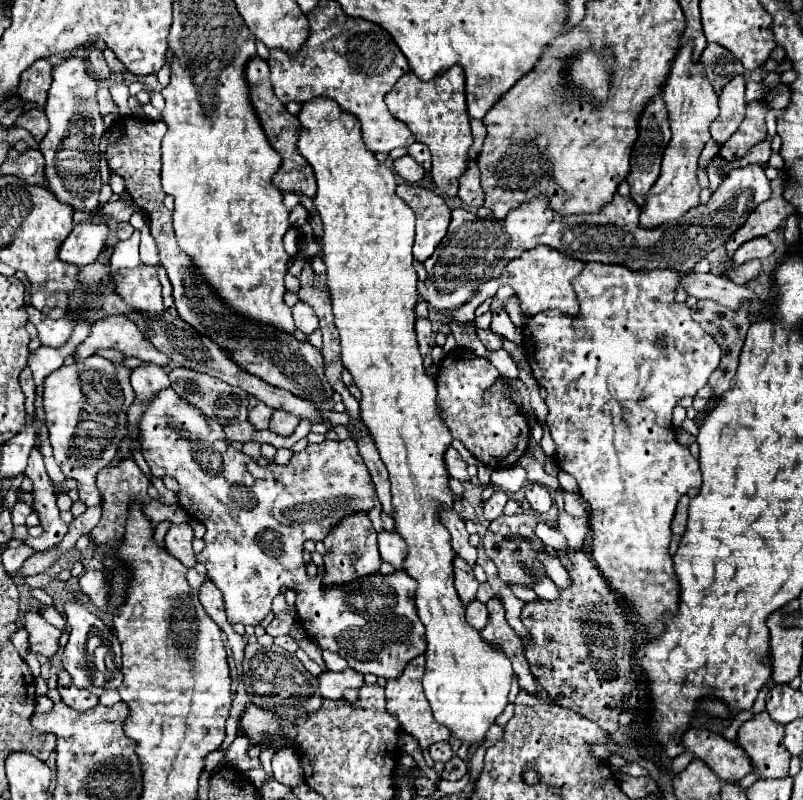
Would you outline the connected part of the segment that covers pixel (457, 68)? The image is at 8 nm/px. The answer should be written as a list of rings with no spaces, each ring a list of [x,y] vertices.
[[[453,65],[433,81],[421,81],[415,73],[405,73],[387,93],[385,103],[393,117],[403,121],[419,143],[425,143],[433,155],[431,177],[435,187],[449,197],[457,195],[459,177],[467,169],[467,149],[471,147],[469,113],[465,105],[465,73],[461,65]]]

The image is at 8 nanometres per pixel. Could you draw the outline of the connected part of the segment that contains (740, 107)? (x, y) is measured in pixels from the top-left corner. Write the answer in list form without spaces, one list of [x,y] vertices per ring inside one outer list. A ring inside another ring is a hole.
[[[735,77],[731,79],[721,95],[719,95],[719,117],[713,121],[711,125],[711,137],[717,145],[723,145],[739,127],[739,123],[743,121],[745,115],[745,79],[743,77]]]

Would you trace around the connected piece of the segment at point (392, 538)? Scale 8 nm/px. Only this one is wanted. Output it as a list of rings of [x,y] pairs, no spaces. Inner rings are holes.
[[[379,531],[377,541],[379,541],[381,559],[391,563],[395,569],[403,569],[403,561],[405,561],[405,553],[407,553],[407,545],[405,545],[403,537],[397,535],[395,531]]]

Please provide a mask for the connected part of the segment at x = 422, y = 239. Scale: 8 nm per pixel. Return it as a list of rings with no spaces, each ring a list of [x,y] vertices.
[[[403,183],[397,187],[397,195],[413,209],[417,217],[417,237],[413,257],[423,263],[433,255],[433,251],[447,233],[451,221],[449,207],[445,199],[419,185]]]

